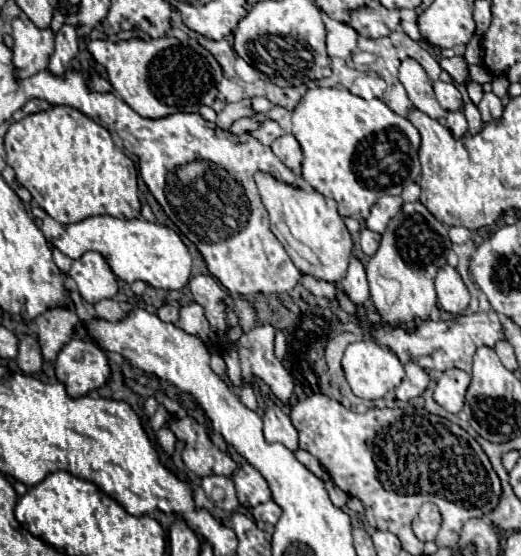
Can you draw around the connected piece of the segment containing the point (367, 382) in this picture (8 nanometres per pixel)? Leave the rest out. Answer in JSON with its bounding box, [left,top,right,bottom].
[343,340,405,400]

